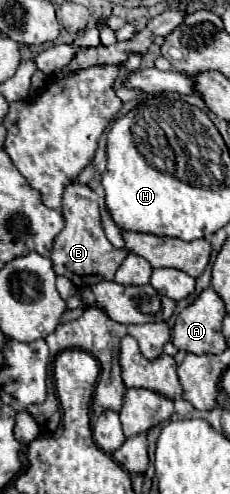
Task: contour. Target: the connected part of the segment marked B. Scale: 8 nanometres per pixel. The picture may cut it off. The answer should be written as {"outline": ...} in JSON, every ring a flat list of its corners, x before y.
{"outline":[[72,182,64,188,62,198,62,216,64,216,64,228,54,240,54,248,50,254,50,260,54,264,54,272,58,276,66,276,76,286,76,276,84,278,86,284,92,284,94,280,112,280,114,272,122,264,122,260,128,256,128,250,116,248,110,244,110,240,104,234,104,228,100,224,100,196,88,188,86,184]]}

